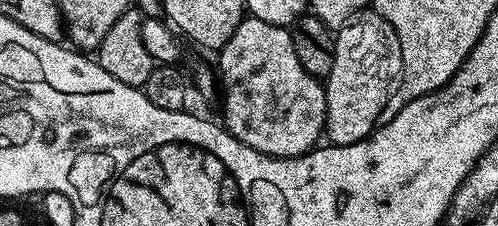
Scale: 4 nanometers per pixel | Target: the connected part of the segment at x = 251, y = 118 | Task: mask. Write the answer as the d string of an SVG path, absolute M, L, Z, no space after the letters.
M245 17L237 33L219 48L217 58L221 95L223 91L221 123L233 138L274 159L305 155L320 142L327 125L327 89L301 65L288 28Z

